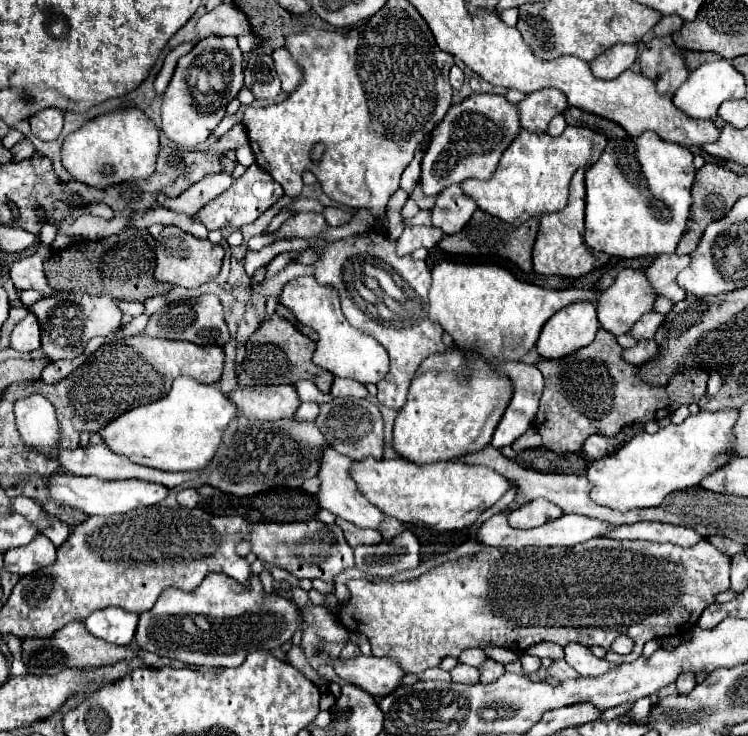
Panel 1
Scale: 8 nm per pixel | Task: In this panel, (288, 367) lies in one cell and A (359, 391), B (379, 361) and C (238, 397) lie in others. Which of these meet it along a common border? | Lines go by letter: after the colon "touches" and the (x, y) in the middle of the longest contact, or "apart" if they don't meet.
A: touches (331, 385)
B: touches (318, 365)
C: touches (265, 385)

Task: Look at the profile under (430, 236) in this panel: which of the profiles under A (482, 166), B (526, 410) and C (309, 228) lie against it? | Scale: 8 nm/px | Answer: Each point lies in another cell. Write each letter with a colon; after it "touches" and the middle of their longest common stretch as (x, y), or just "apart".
A: apart
B: apart
C: touches (398, 252)

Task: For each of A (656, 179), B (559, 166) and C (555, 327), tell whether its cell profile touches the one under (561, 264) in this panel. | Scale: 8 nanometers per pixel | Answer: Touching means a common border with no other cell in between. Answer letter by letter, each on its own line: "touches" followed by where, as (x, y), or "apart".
A: touches (584, 205)
B: touches (567, 193)
C: apart

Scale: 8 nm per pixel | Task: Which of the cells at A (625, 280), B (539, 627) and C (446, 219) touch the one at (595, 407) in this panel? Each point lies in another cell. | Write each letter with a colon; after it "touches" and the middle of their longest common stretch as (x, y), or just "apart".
A: touches (608, 331)
B: apart
C: apart

